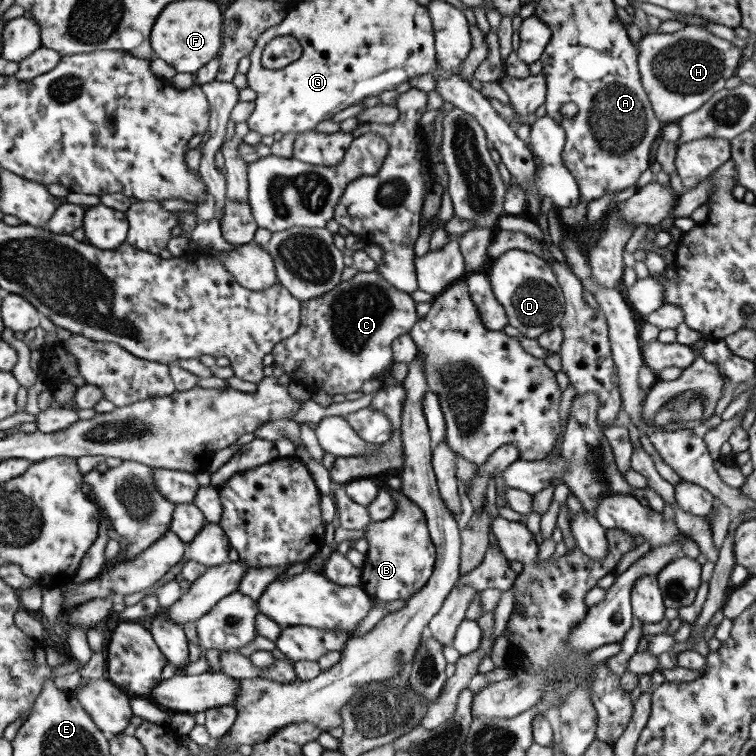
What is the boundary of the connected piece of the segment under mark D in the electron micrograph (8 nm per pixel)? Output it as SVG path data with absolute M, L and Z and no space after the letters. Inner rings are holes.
M511 249L492 259L484 273L491 284L495 300L505 310L507 324L518 330L523 337L535 339L561 322L564 296L555 273L542 258L525 250Z

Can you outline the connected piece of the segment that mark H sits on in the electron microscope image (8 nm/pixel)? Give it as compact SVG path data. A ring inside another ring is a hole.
M683 26L671 34L642 34L637 53L640 83L646 92L652 111L662 125L676 122L685 114L697 110L712 94L724 88L725 80L736 74L742 51L731 42L710 34L705 28Z

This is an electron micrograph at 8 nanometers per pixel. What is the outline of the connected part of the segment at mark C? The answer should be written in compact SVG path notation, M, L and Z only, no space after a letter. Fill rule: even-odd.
M376 270L373 272L357 272L351 280L340 282L337 286L329 290L329 292L306 301L301 301L301 309L299 309L300 325L297 327L297 331L273 345L267 361L272 367L281 368L282 374L285 374L290 382L303 385L303 387L305 387L311 394L322 391L325 395L332 396L336 394L345 395L351 392L358 392L360 391L363 382L374 380L378 374L381 374L381 372L385 372L387 369L391 370L393 364L391 342L398 336L406 335L408 330L417 320L415 314L415 302L413 302L409 295L410 293L393 288L393 286L391 286L391 284L389 284L389 282L387 282Z

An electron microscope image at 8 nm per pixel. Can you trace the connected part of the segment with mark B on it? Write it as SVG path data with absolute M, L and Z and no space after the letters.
M389 487L386 490L394 499L394 512L385 520L365 526L363 538L368 548L364 554L359 585L371 599L391 602L407 600L427 582L435 564L435 549L431 546L422 511L398 490Z

